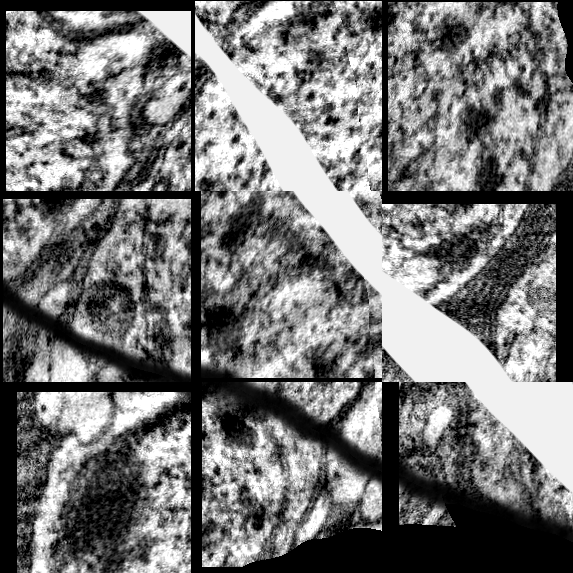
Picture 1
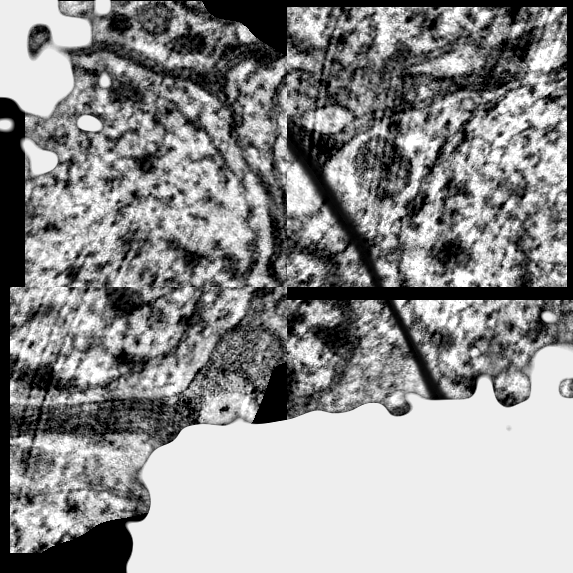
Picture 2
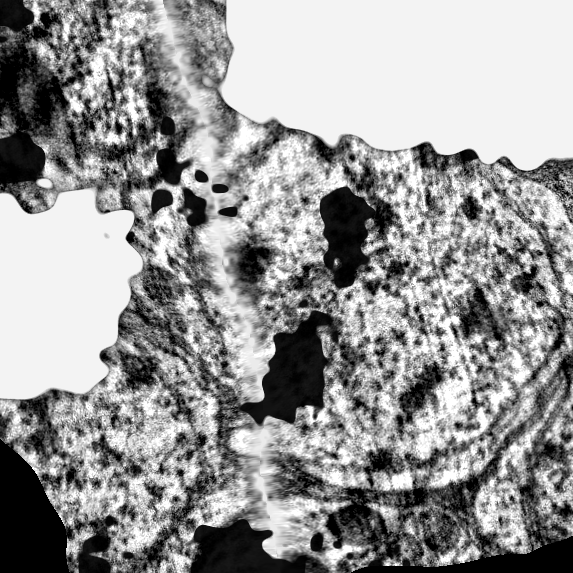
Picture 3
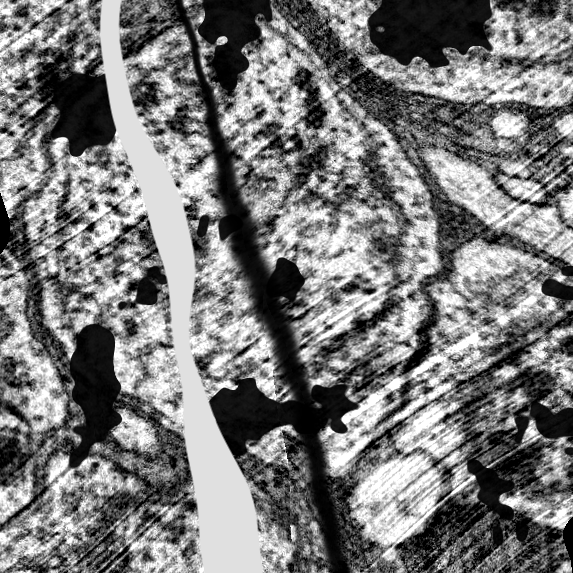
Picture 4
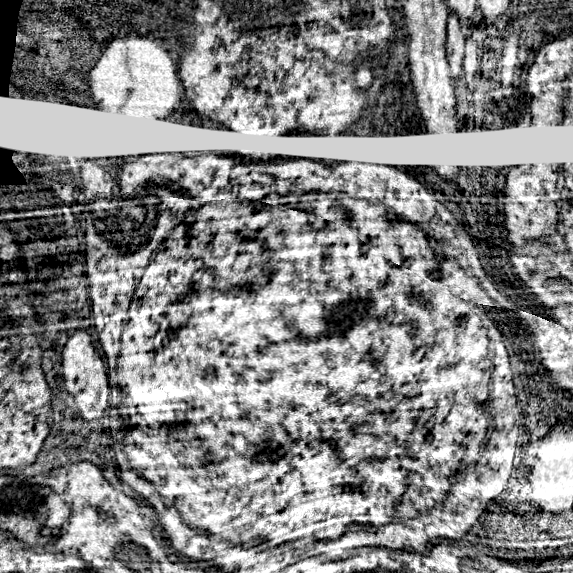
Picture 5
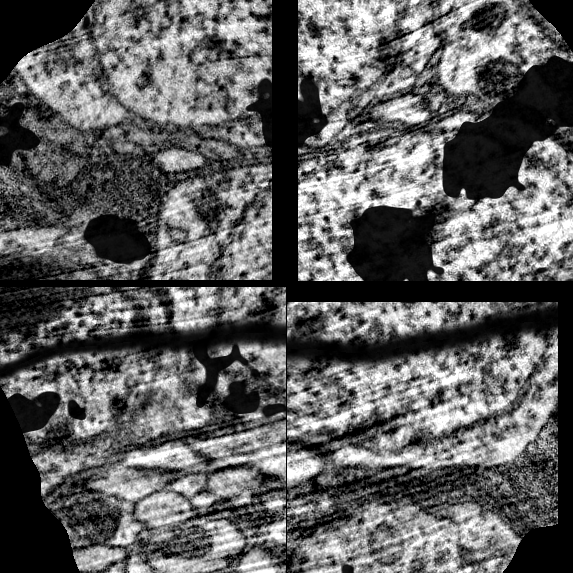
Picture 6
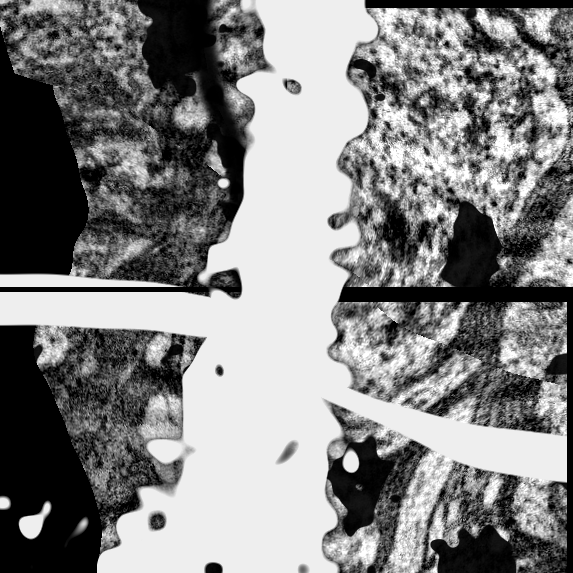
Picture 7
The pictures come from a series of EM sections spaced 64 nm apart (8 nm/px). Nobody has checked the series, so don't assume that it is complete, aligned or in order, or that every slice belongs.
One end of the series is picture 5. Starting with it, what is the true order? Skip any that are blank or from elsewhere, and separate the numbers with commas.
5, 7, 4, 2, 1, 3, 6

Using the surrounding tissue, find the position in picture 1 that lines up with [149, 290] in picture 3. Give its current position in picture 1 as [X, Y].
[100, 303]

